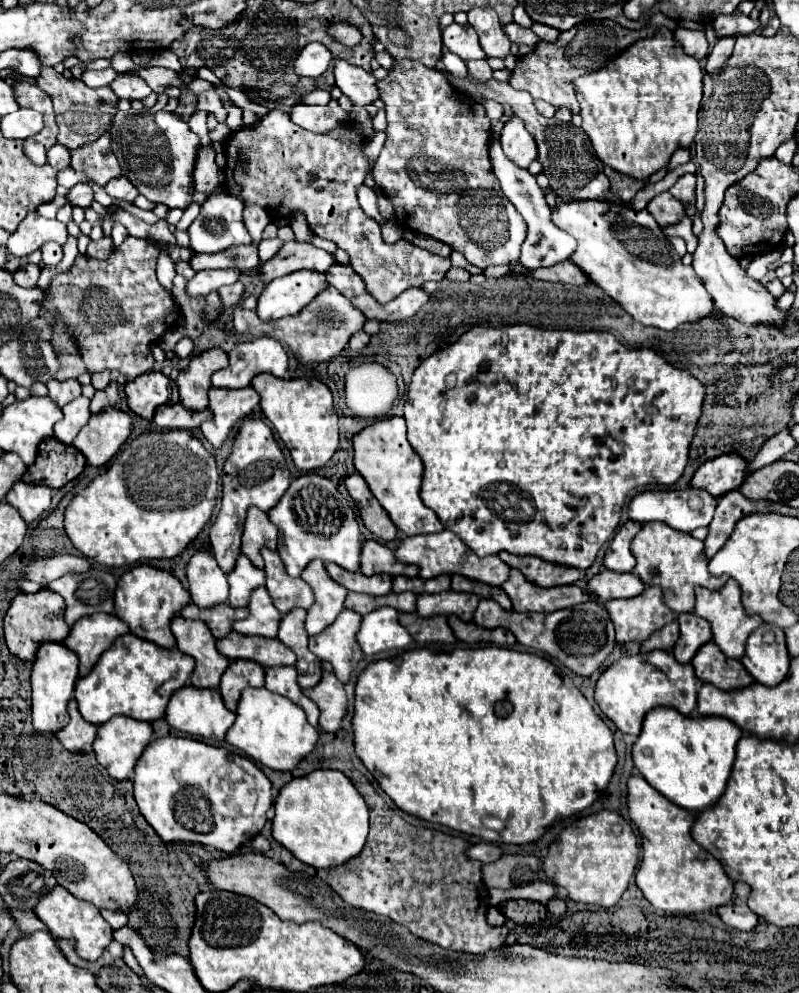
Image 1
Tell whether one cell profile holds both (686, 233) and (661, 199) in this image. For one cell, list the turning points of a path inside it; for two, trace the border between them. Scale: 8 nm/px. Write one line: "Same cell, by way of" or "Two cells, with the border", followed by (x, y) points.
Two cells, with the border (663, 229), (666, 226), (669, 226), (670, 224), (675, 224), (676, 222), (678, 222), (678, 220), (682, 221), (684, 219), (684, 216), (689, 215)

